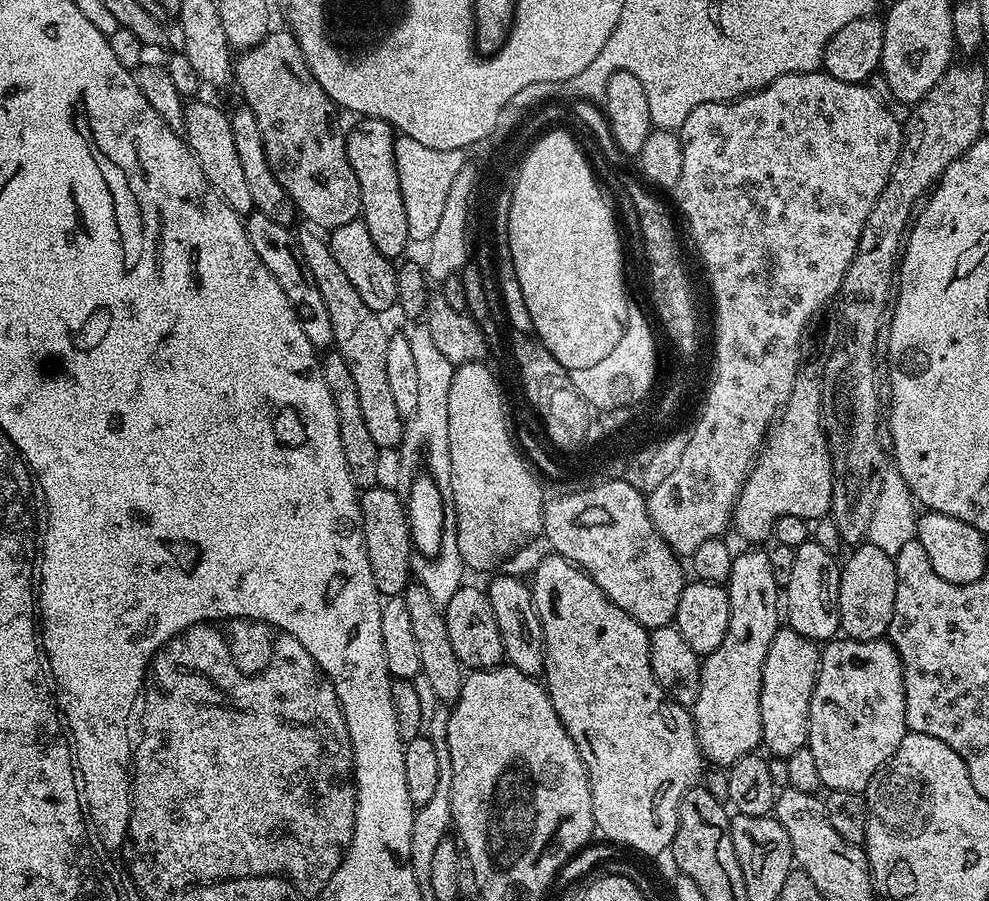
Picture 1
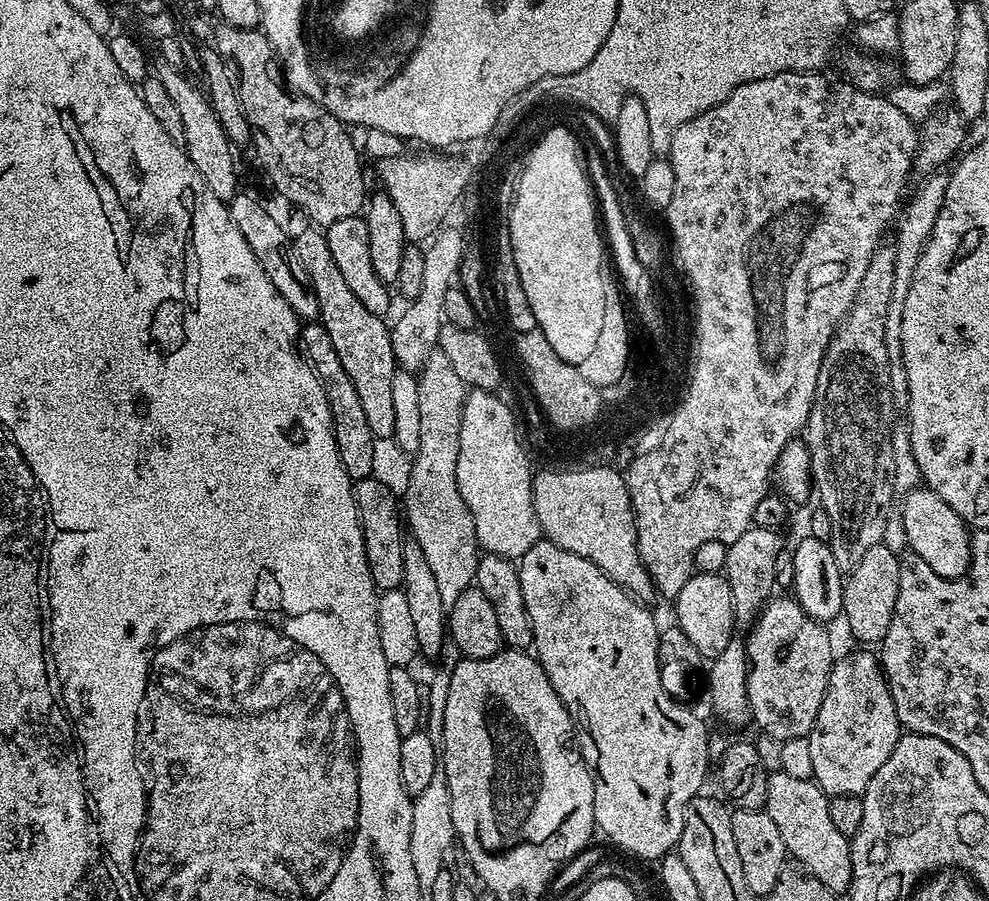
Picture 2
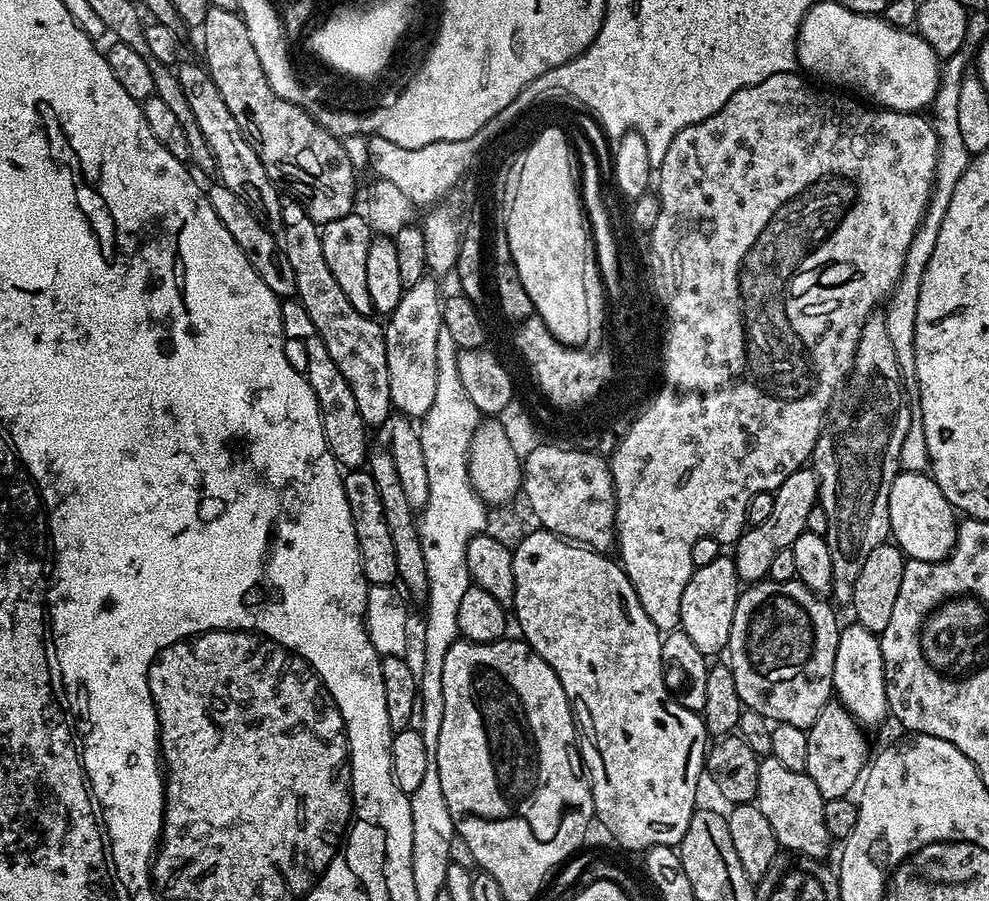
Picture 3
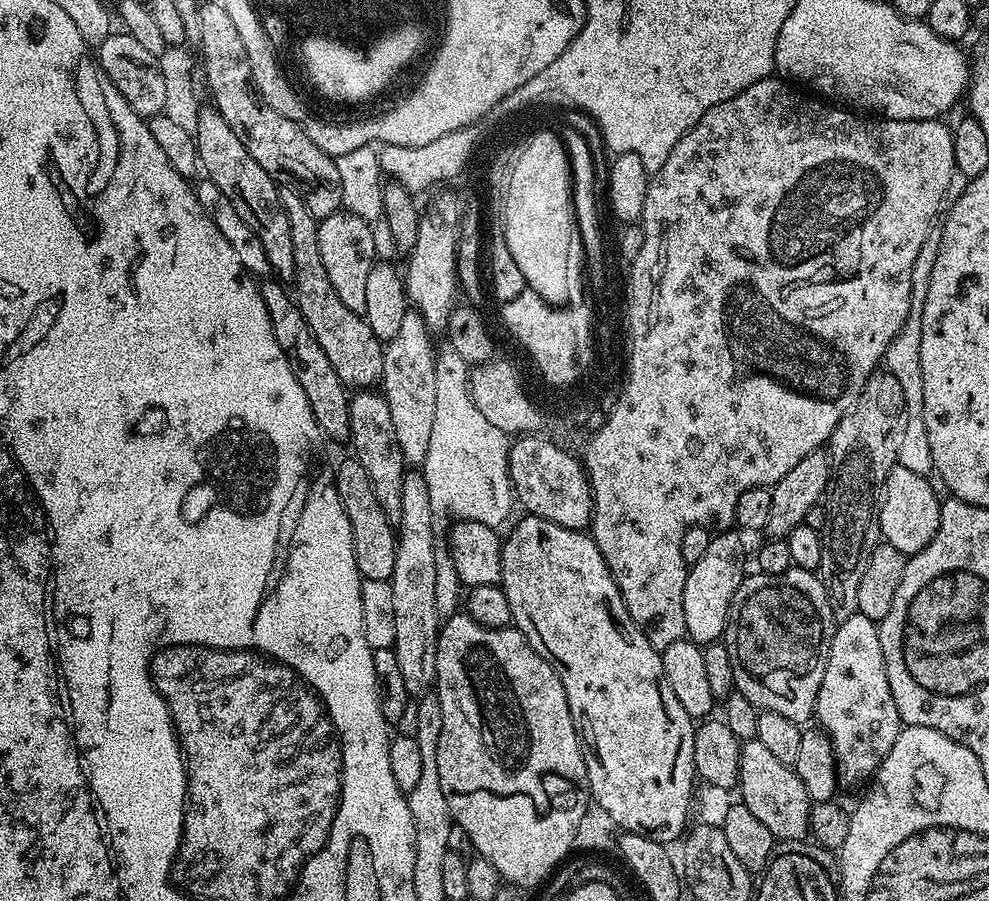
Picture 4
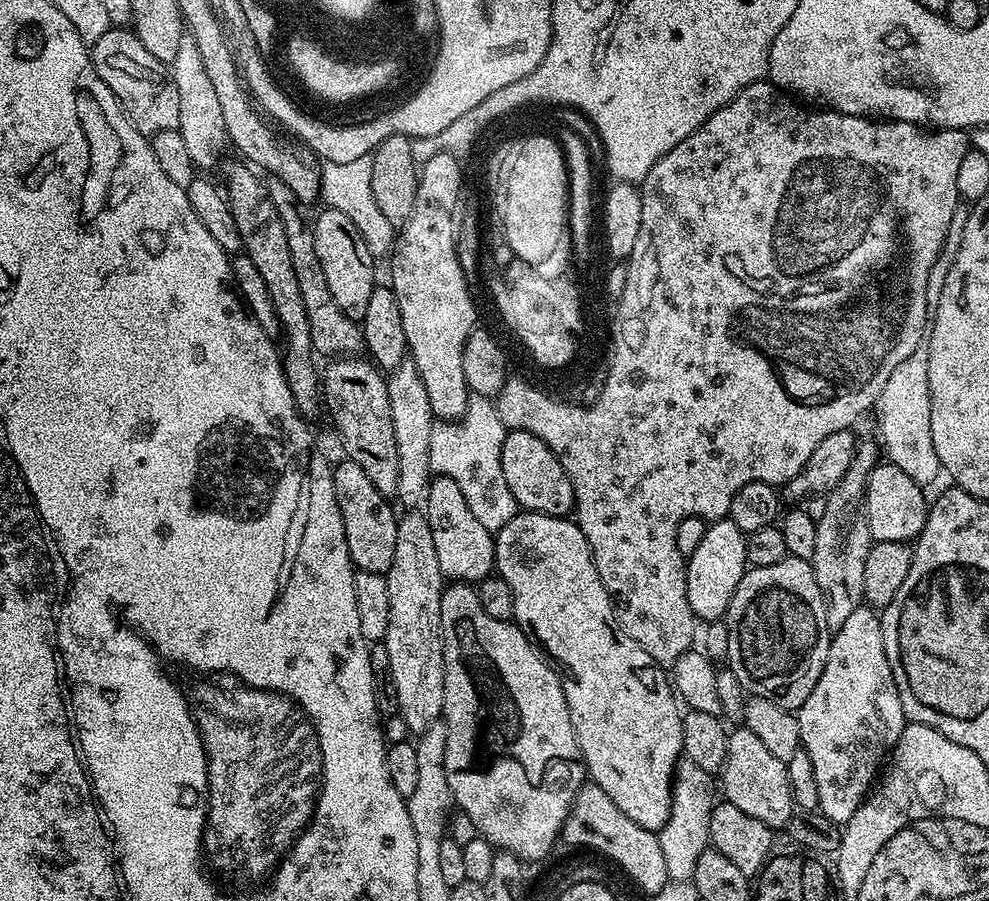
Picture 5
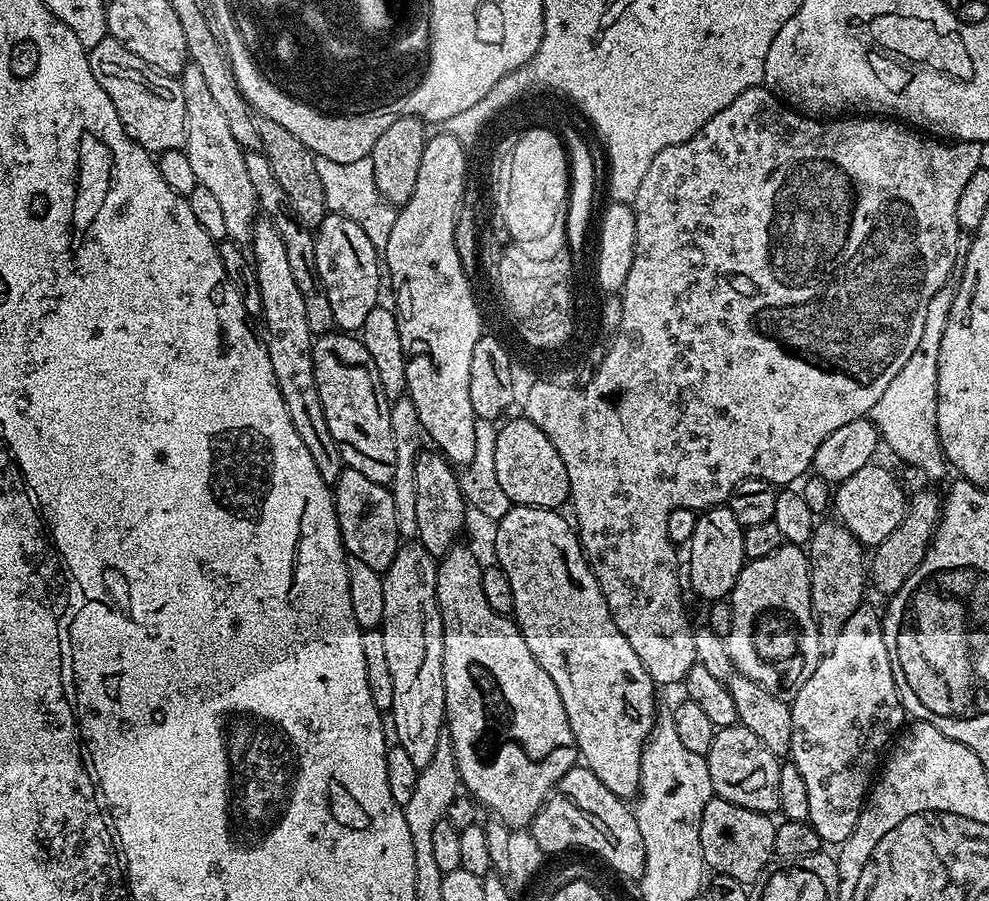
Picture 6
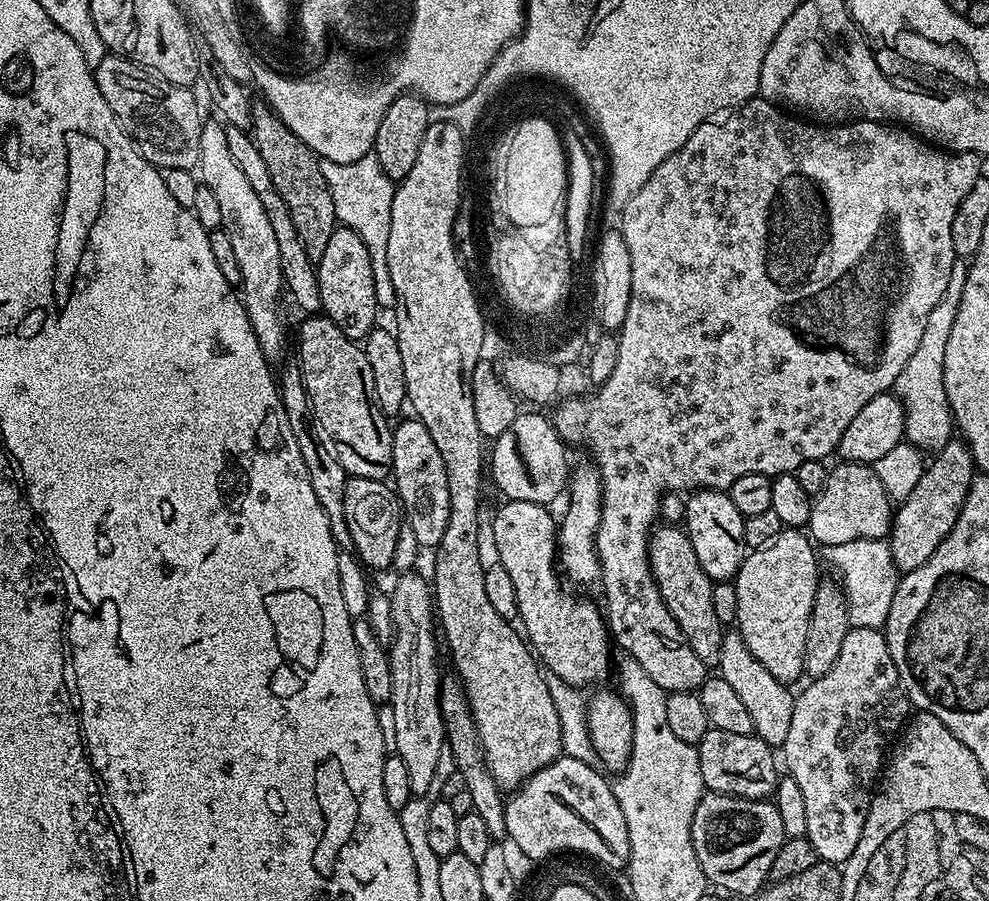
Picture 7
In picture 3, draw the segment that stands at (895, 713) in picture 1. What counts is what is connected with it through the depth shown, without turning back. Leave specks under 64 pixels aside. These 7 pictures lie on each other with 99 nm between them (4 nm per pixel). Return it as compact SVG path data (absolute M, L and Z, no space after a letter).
M830 702L822 714L818 714L812 727L807 729L807 734L806 772L814 786L818 786L825 800L848 796L851 788L855 789L865 775L870 760L865 729L856 723L856 719L839 702Z

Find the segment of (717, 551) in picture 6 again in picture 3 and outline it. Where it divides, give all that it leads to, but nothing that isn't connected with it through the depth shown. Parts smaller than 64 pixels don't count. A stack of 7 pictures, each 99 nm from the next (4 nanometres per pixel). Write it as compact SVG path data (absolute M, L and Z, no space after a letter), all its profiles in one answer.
M721 554L714 562L695 569L690 582L686 582L686 590L682 590L679 631L684 632L704 656L716 658L719 652L721 655L727 649L730 626L734 623L734 606L738 606L741 591L742 581L735 559L728 554Z

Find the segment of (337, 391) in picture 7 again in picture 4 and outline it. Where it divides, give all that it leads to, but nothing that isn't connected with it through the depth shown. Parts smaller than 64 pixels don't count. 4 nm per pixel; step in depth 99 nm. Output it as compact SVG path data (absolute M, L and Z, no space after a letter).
M360 390L348 401L350 410L350 447L354 451L354 459L362 462L366 475L370 478L370 486L374 489L374 498L378 498L378 506L382 506L382 514L392 525L402 522L402 482L406 465L402 446L398 446L398 437L394 434L394 421L390 419L390 406L383 395L376 390Z

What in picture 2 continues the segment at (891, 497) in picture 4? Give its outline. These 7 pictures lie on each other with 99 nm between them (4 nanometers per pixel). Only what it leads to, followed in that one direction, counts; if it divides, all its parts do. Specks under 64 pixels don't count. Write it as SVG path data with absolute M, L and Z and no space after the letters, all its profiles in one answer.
M927 486L913 488L903 497L904 513L901 514L899 523L904 529L908 539L907 547L915 556L922 558L934 574L942 578L957 580L959 576L965 576L968 567L972 565L972 541L970 539L969 525L964 523L959 514L950 510L938 494L934 494Z

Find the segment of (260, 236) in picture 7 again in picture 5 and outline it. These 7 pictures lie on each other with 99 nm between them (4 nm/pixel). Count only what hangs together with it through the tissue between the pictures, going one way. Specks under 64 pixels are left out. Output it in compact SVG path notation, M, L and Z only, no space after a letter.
M187 30L178 41L178 50L174 53L170 71L174 78L174 86L178 89L180 133L197 169L208 170L204 168L214 167L220 160L220 151L229 147L226 121L222 119L222 105L219 104L218 94L206 75L198 45L194 42L194 34Z

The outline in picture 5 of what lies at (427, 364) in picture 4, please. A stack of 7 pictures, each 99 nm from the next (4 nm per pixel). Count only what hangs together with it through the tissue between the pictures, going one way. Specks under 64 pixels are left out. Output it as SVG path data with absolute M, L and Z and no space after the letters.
M405 358L397 368L391 369L386 379L390 394L390 418L394 422L394 442L398 442L398 490L395 499L401 500L405 509L416 510L427 497L430 477L433 475L430 466L430 434L434 417L430 410L430 398L411 359Z

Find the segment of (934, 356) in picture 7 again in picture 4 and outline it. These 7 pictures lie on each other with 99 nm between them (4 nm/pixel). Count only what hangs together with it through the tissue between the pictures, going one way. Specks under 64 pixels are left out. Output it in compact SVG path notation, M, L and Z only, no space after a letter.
M929 234L926 242L922 242L922 250L918 250L918 258L914 262L912 275L912 293L910 294L910 314L904 323L904 329L892 339L882 361L883 367L902 386L906 419L902 442L898 446L896 463L906 470L914 470L914 474L928 476L933 471L930 442L926 438L924 425L924 407L922 406L922 306L926 302L926 290L930 290L930 274L934 274L934 262L938 258L940 237Z

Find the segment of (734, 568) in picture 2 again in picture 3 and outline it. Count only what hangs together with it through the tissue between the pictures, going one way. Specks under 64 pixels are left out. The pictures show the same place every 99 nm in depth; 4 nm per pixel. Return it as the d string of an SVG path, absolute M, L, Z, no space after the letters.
M805 466L794 470L790 478L782 482L772 493L774 506L770 509L770 518L751 525L734 545L734 559L741 581L745 585L755 584L767 577L770 562L778 554L778 550L792 547L794 538L806 531L806 518L810 518L810 510L818 506L820 483L811 467Z

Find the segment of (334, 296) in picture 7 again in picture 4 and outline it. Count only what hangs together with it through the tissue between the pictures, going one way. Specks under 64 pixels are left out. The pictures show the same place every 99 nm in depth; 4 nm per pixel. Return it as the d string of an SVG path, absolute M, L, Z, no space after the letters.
M343 210L319 221L316 230L322 266L326 266L326 274L334 286L334 294L342 298L347 308L361 314L366 310L366 281L372 265L378 260L372 230L373 225L369 221L358 218L358 214Z

